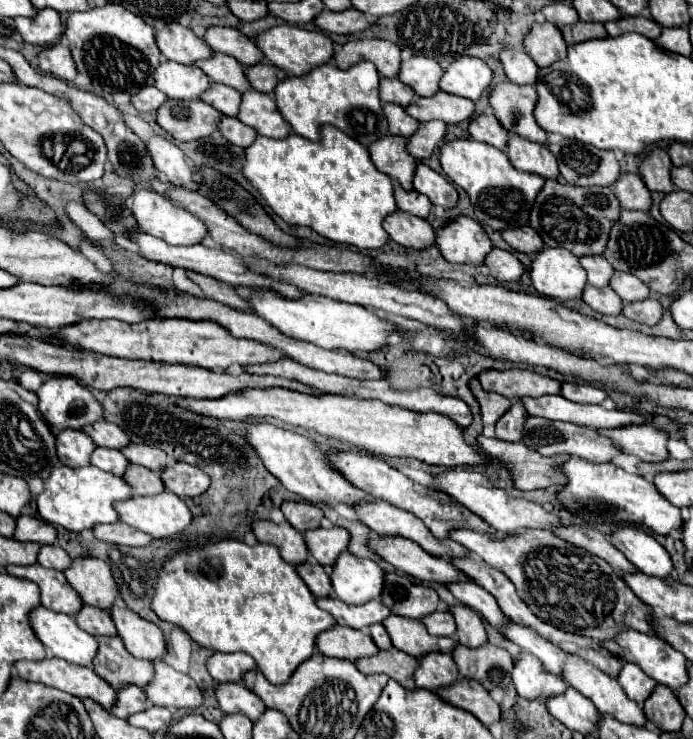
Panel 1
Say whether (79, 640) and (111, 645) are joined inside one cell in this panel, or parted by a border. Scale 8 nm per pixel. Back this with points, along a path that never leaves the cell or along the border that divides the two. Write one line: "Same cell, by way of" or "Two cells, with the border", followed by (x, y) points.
Two cells, with the border (92, 667), (92, 660), (96, 657), (96, 652), (98, 649), (96, 637)

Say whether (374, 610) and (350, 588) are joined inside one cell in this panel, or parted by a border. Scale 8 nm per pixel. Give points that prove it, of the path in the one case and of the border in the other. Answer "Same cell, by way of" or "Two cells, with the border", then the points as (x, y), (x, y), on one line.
Two cells, with the border (332, 594), (338, 600), (342, 600), (342, 602), (345, 602), (349, 605), (365, 604), (368, 603), (370, 600), (381, 598)

